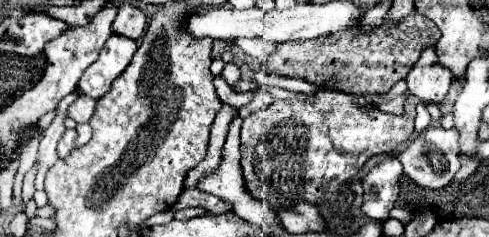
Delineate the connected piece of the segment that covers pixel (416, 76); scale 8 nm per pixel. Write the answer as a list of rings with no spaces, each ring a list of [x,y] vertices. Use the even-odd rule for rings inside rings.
[[[426,48],[416,66],[406,76],[408,94],[416,96],[424,104],[440,104],[446,98],[452,80],[452,72],[438,64],[434,48]]]

